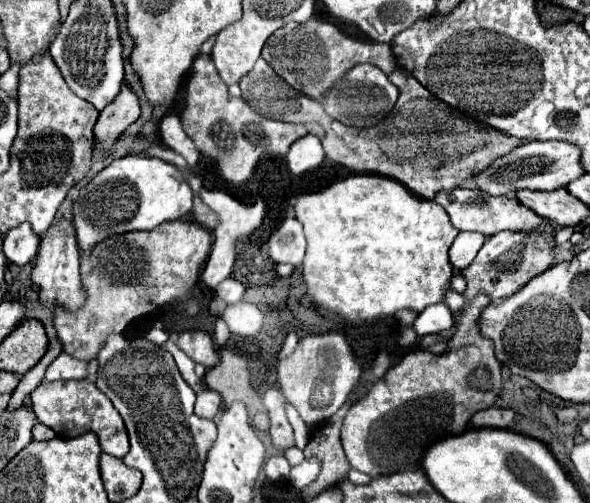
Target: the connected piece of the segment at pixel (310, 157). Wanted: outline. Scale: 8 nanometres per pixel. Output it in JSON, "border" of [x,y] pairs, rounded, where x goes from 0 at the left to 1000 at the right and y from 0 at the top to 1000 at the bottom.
{"border":[[[520,264],[517,272],[503,276],[490,304],[486,304],[486,332],[497,348],[510,348],[524,336],[534,336],[537,328],[544,328],[551,304],[547,304],[547,288],[541,280],[541,272]]]}

